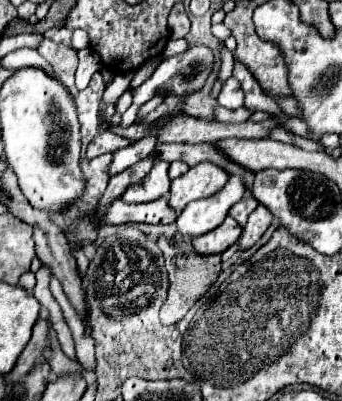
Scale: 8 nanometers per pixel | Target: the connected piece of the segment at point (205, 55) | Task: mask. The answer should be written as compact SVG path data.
M195 46L185 54L165 58L149 80L145 80L139 88L131 88L137 108L157 92L185 96L193 90L199 90L209 76L211 64L213 54L205 46Z

